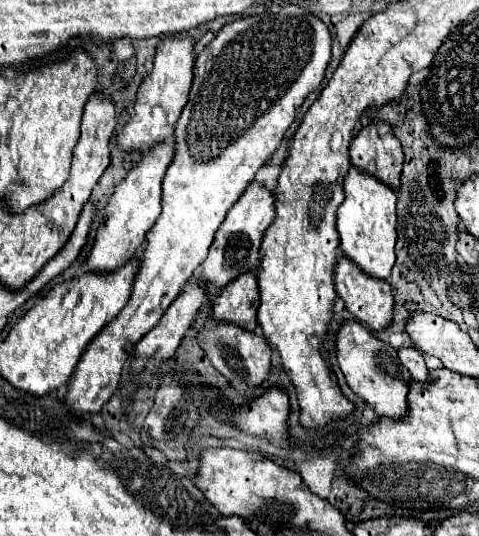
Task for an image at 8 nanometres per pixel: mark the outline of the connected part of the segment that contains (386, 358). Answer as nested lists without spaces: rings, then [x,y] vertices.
[[[349,320],[341,326],[337,334],[337,360],[339,360],[341,372],[349,388],[359,398],[369,402],[379,416],[401,420],[407,416],[407,410],[409,410],[407,394],[409,394],[411,376],[407,374],[407,370],[403,370],[397,350],[391,344],[385,344],[371,334],[373,332],[369,328],[365,328],[363,324],[355,320]]]

